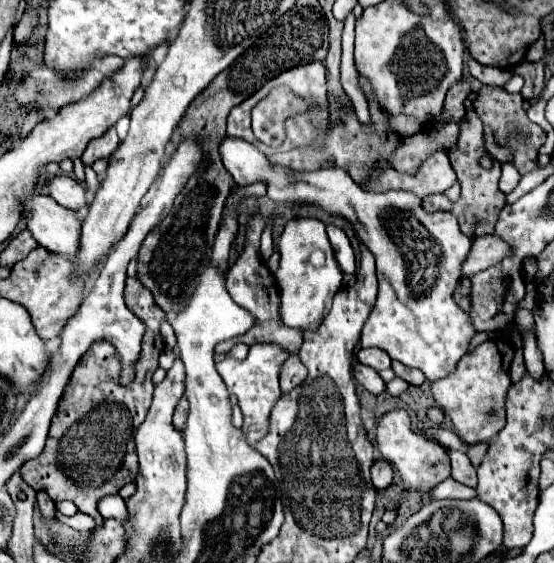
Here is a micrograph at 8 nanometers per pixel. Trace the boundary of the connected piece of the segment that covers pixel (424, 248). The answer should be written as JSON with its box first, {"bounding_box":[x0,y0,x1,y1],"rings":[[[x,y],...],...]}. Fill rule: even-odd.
{"bounding_box":[220,136,476,382],"rings":[[[226,136],[220,144],[220,158],[238,186],[264,182],[266,194],[274,202],[306,202],[326,210],[330,216],[344,218],[346,222],[350,222],[360,244],[366,244],[366,248],[374,254],[376,276],[378,276],[378,300],[362,328],[362,336],[360,336],[362,348],[376,346],[388,352],[392,360],[398,360],[408,368],[422,370],[430,382],[438,378],[446,378],[446,374],[450,374],[456,368],[458,360],[468,352],[468,344],[476,336],[476,330],[470,322],[470,314],[458,308],[458,304],[454,302],[454,288],[462,278],[460,268],[472,246],[472,240],[460,232],[454,214],[450,212],[428,214],[424,212],[420,198],[406,190],[388,190],[382,194],[370,194],[368,190],[362,190],[358,184],[354,184],[354,180],[348,176],[346,170],[334,168],[334,170],[316,170],[316,172],[296,172],[286,166],[272,166],[270,160],[258,148],[254,148],[250,142],[240,138]]]}

